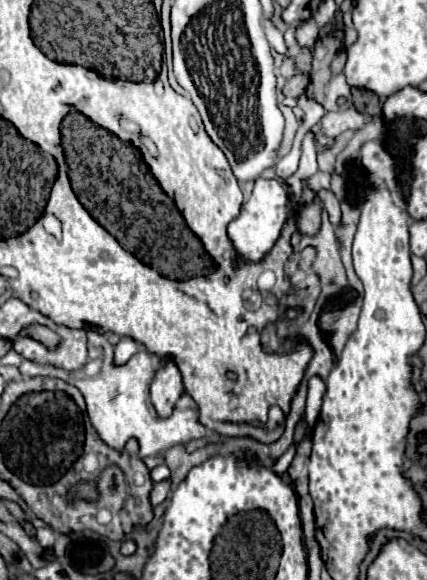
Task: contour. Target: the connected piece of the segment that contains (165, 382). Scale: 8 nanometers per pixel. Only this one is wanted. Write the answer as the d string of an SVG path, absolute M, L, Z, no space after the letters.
M167 359L159 365L151 381L151 403L161 417L169 417L183 393L183 379L175 361Z

